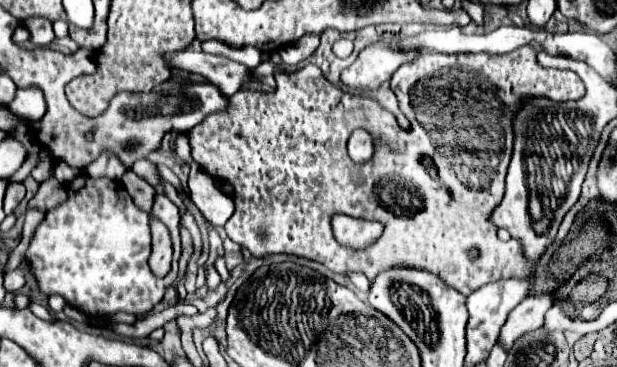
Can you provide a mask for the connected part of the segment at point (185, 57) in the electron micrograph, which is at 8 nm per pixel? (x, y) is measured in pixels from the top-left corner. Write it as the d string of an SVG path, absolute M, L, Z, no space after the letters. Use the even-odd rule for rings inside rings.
M184 49L176 53L168 53L164 59L166 63L170 63L173 75L178 75L177 69L202 75L210 79L226 99L230 99L244 83L252 79L248 67L238 65L226 57L218 57L202 51L196 53L192 49Z

